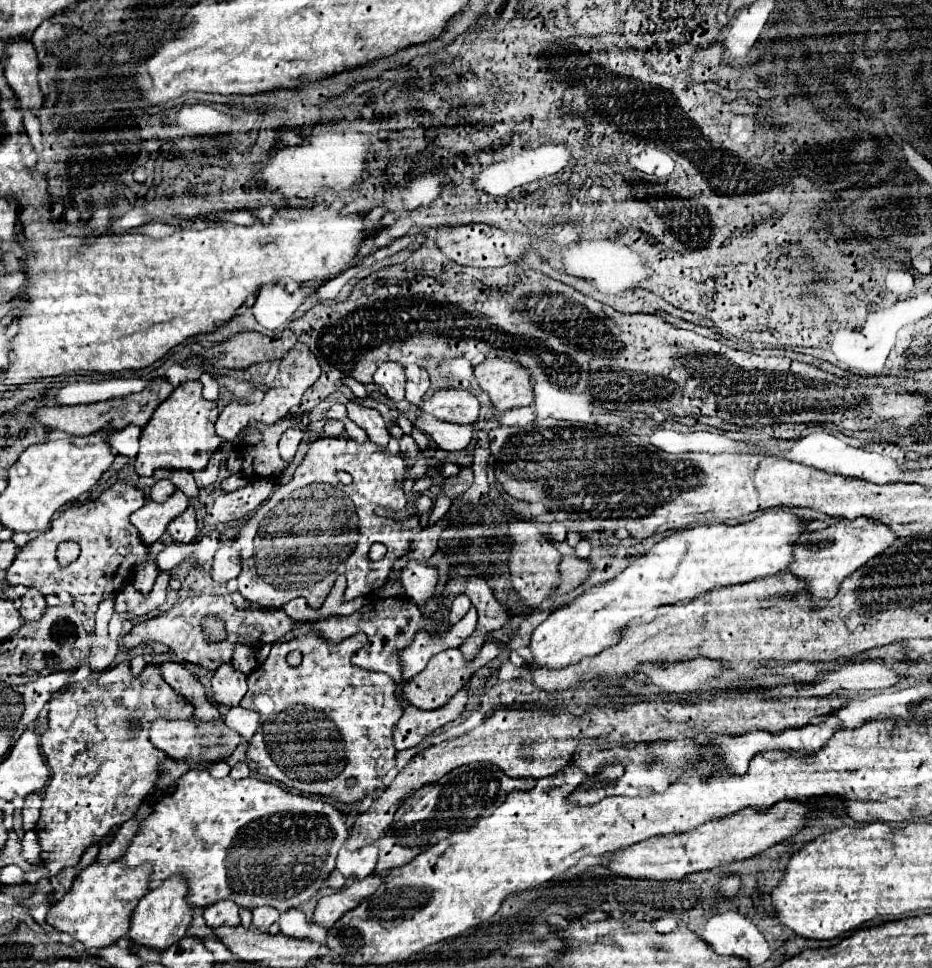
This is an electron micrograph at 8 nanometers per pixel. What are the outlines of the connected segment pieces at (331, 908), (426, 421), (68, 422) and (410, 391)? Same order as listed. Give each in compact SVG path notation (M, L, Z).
M367 875L365 879L355 881L347 889L319 899L315 913L313 913L313 923L323 929L331 929L337 923L337 919L341 919L347 911L355 909L365 897L373 895L383 881L385 881L385 877Z
M423 411L413 421L413 425L419 431L427 433L435 441L435 445L439 449L445 449L445 451L465 449L471 443L471 437L473 437L473 431L475 431L475 425L457 425L457 423L439 421L437 417L423 413Z
M157 379L141 393L133 393L123 399L109 399L109 401L99 401L99 403L89 403L89 405L75 405L75 407L43 407L35 413L35 417L47 427L61 429L71 435L93 435L93 433L99 433L101 429L115 431L127 425L145 427L153 411L171 395L171 391L173 391L173 385L167 379Z
M423 371L420 382L416 383L411 380L407 380L405 386L405 398L411 404L421 407L421 405L419 405L419 401L421 401L421 397L425 395L427 389L429 389L429 379L427 379L427 372Z

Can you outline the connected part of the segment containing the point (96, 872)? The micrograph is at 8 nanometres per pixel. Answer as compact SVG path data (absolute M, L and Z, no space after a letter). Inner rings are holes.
M121 861L107 865L93 863L79 873L71 891L49 909L45 921L57 931L69 933L75 941L83 943L87 951L93 947L109 947L127 935L127 917L131 917L131 909L135 909L139 899L149 891L149 875L151 865L131 869Z

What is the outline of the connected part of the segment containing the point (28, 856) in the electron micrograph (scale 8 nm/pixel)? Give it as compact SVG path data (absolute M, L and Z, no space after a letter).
M27 831L21 843L23 843L21 853L23 853L25 861L29 861L29 863L39 863L39 857L41 857L39 853L41 853L41 849L39 849L39 841L37 841L37 837L35 837L35 831Z

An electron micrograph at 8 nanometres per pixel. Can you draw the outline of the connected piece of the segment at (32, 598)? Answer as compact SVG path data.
M29 589L23 597L21 597L21 607L19 613L25 621L39 621L45 613L45 597L37 591L37 589Z

